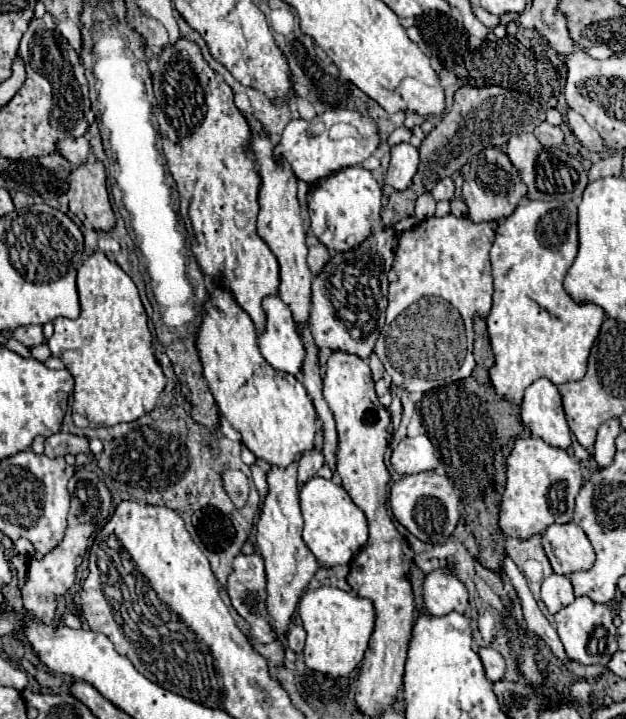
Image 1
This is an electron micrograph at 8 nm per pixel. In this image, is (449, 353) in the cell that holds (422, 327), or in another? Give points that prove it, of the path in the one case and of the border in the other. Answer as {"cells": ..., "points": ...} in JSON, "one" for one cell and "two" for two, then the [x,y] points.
{"cells":"one","points":[[445,337]]}

